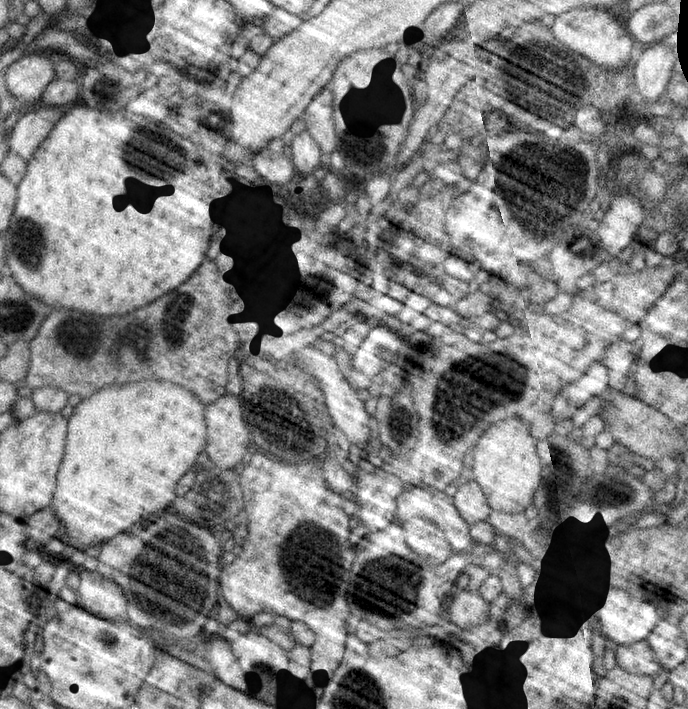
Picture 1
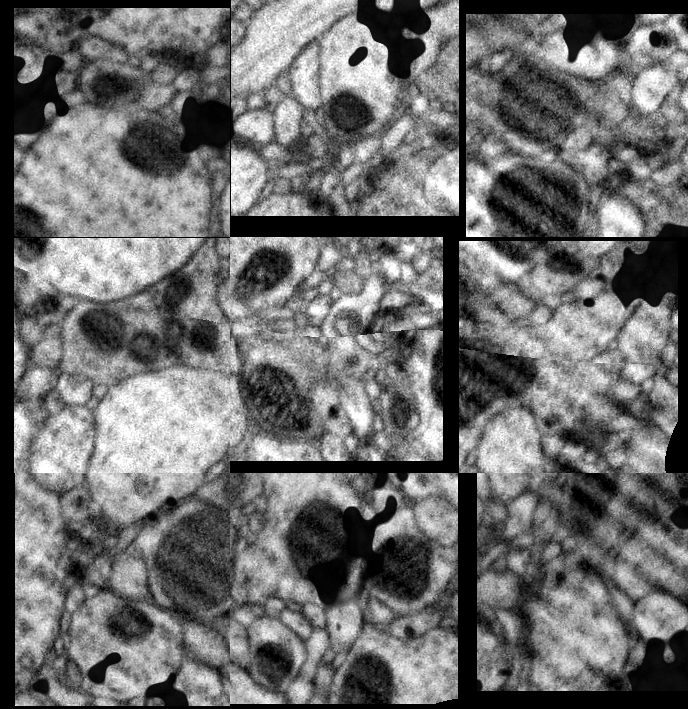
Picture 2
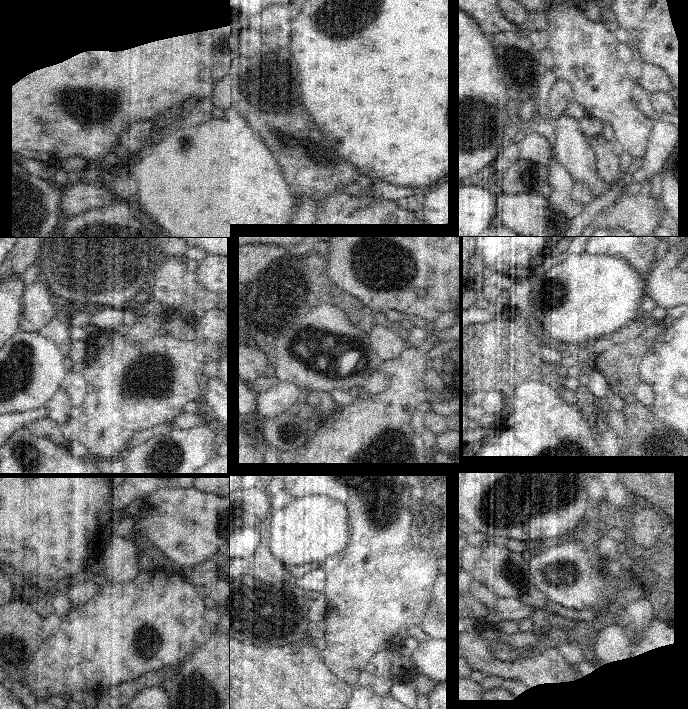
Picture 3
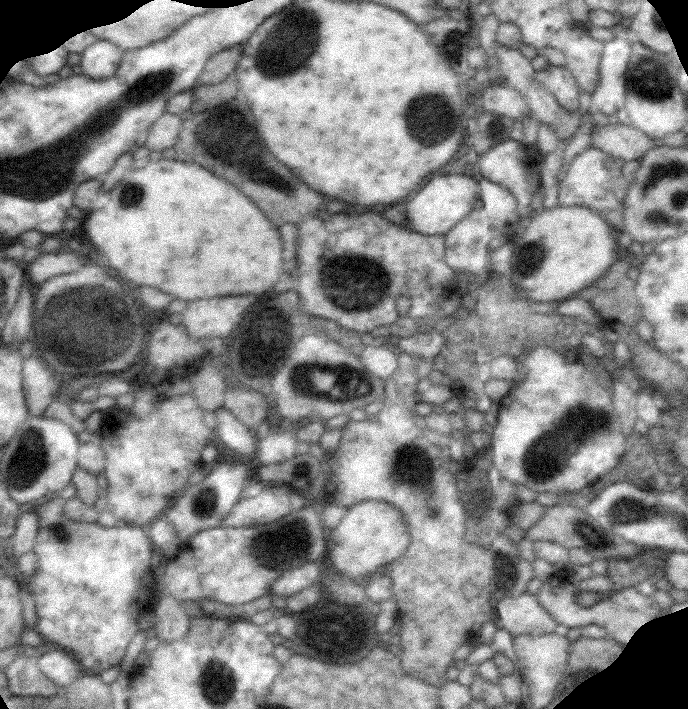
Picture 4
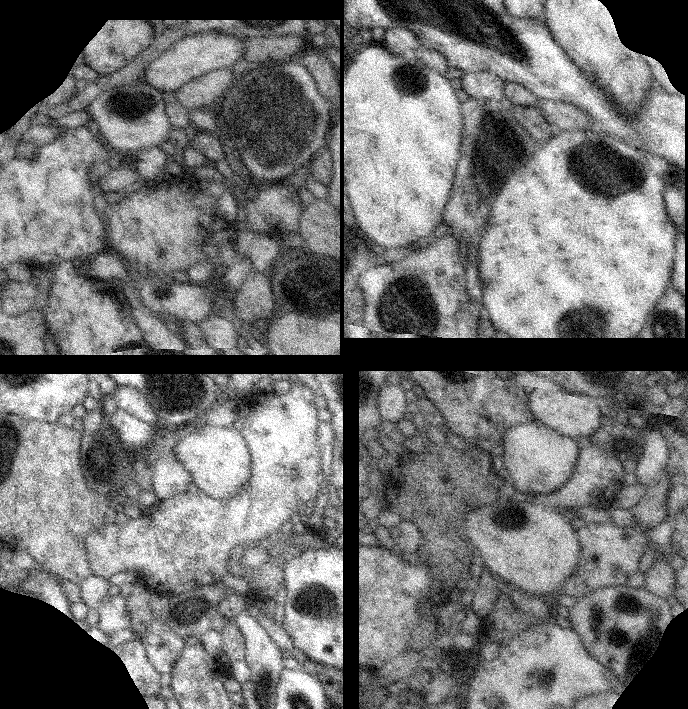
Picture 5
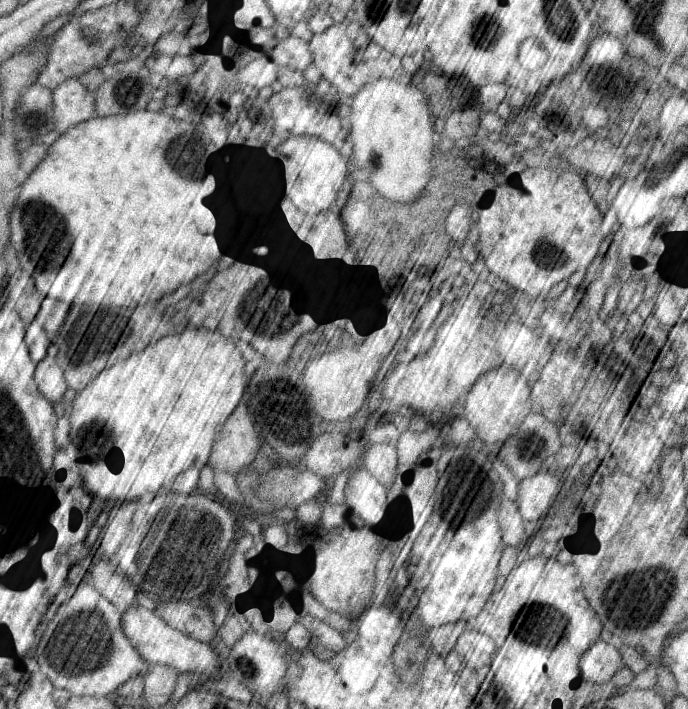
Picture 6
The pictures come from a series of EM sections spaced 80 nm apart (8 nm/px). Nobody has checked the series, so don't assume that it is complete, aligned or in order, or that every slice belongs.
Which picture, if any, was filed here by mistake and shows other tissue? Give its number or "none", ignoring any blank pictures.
none

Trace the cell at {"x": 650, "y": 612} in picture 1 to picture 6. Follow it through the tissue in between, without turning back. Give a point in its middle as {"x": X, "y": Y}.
{"x": 598, "y": 664}

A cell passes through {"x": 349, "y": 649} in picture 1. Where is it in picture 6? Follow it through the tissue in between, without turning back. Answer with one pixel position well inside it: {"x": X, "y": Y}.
{"x": 360, "y": 681}

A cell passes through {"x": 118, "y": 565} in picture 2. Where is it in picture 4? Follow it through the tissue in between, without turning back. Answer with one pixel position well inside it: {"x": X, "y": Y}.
{"x": 45, "y": 266}

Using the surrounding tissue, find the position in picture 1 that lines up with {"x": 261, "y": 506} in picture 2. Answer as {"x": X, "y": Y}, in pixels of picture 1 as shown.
{"x": 248, "y": 522}

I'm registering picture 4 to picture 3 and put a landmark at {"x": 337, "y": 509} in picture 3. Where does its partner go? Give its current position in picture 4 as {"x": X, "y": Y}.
{"x": 385, "y": 515}

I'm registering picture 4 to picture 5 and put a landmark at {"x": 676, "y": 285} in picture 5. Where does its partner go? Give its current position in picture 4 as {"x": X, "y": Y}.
{"x": 421, "y": 22}

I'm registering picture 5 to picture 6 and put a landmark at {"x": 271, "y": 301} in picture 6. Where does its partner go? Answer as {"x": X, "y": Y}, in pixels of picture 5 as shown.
{"x": 412, "y": 311}

